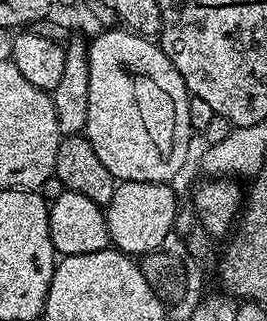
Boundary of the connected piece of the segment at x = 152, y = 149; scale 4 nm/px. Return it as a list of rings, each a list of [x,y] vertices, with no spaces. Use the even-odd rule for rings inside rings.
[[[110,27],[93,42],[89,42],[90,74],[88,83],[88,123],[84,136],[92,143],[92,151],[108,167],[119,182],[170,183],[186,165],[192,130],[188,123],[188,103],[191,96],[186,90],[180,71],[168,59],[161,44],[149,37],[140,37],[122,27]]]

